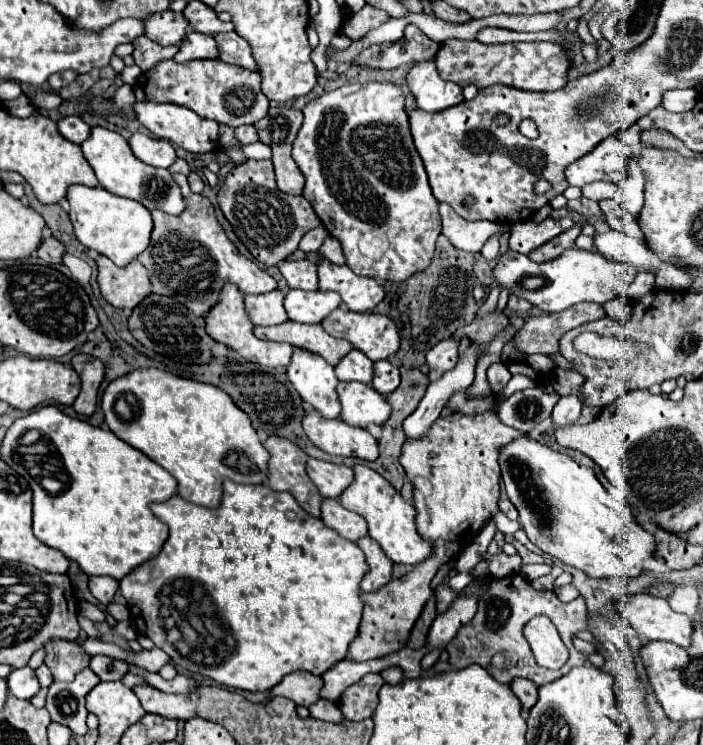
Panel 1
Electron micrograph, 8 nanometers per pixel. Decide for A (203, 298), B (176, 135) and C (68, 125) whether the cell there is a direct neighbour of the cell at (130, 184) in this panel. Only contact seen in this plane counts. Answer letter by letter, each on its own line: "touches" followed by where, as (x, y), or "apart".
A: touches (182, 199)
B: apart
C: touches (88, 136)

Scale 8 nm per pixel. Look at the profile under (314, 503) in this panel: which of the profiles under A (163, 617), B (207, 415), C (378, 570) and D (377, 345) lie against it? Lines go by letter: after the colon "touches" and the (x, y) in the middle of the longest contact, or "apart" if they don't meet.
A: touches (294, 499)
B: touches (268, 462)
C: apart
D: apart

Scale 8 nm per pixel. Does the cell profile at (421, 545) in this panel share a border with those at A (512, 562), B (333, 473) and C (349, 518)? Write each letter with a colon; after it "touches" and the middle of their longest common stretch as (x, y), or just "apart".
A: apart
B: touches (349, 485)
C: touches (356, 513)

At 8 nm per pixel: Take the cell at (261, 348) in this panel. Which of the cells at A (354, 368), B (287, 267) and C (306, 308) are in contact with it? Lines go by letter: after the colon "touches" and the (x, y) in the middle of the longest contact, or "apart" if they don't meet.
A: apart
B: apart
C: apart

